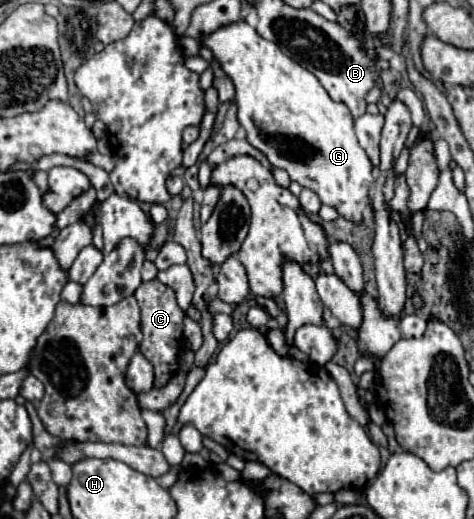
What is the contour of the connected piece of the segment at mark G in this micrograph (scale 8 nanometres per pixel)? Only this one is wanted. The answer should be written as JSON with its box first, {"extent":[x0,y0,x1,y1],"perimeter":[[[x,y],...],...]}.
{"extent":[202,21,374,221],"perimeter":[[[246,21],[220,27],[212,35],[204,37],[202,43],[214,51],[214,59],[236,85],[234,101],[238,105],[238,121],[248,133],[248,143],[260,149],[274,167],[288,171],[292,181],[312,189],[320,201],[334,207],[340,217],[348,221],[362,221],[364,209],[370,207],[368,187],[374,181],[374,165],[356,141],[350,109],[344,103],[334,103],[308,69],[286,57],[276,43],[262,39]]]}

